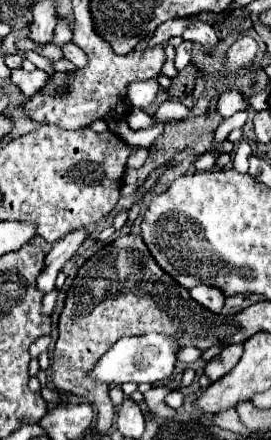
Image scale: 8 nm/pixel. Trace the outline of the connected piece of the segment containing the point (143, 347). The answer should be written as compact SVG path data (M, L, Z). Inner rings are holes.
M147 333L139 337L123 337L119 339L95 365L95 369L89 373L91 379L107 383L107 385L123 385L123 383L161 383L165 381L177 363L177 353L181 351L179 341L175 341L169 335L163 333Z

